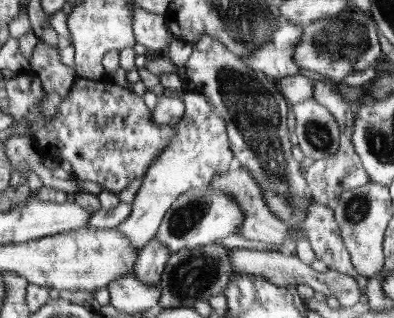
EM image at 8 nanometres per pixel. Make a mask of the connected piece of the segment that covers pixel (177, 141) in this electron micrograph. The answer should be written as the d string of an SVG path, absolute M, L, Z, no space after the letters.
M185 92L181 94L185 107L184 117L172 128L176 133L172 135L169 145L165 147L161 155L158 155L143 178L143 184L137 191L129 215L118 225L118 230L128 236L132 247L137 253L156 237L158 227L164 218L165 212L175 203L175 200L183 193L203 185L210 185L217 175L229 173L229 165L233 161L235 153L231 148L231 141L228 139L228 128L226 121L215 111L215 107L203 94L196 92Z

